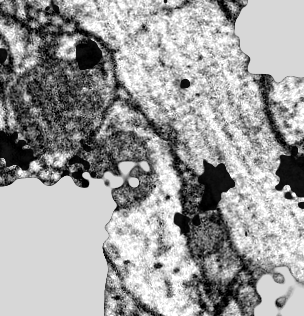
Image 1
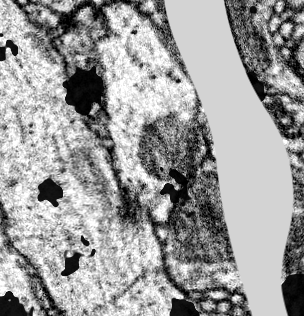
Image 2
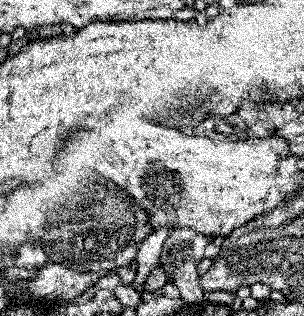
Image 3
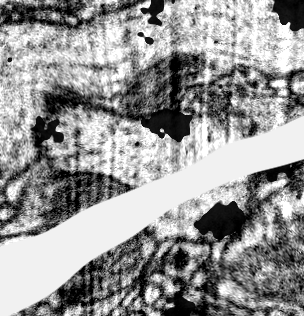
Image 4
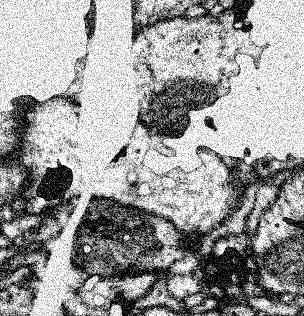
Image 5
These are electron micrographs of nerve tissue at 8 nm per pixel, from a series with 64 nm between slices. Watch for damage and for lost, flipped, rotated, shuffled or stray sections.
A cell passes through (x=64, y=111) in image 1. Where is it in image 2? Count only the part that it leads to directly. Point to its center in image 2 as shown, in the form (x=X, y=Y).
(x=214, y=223)

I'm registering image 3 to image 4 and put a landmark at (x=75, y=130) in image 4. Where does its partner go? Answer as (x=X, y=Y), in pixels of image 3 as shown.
(x=64, y=150)

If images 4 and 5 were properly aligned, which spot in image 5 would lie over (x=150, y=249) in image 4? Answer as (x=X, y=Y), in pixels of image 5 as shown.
(x=167, y=241)

